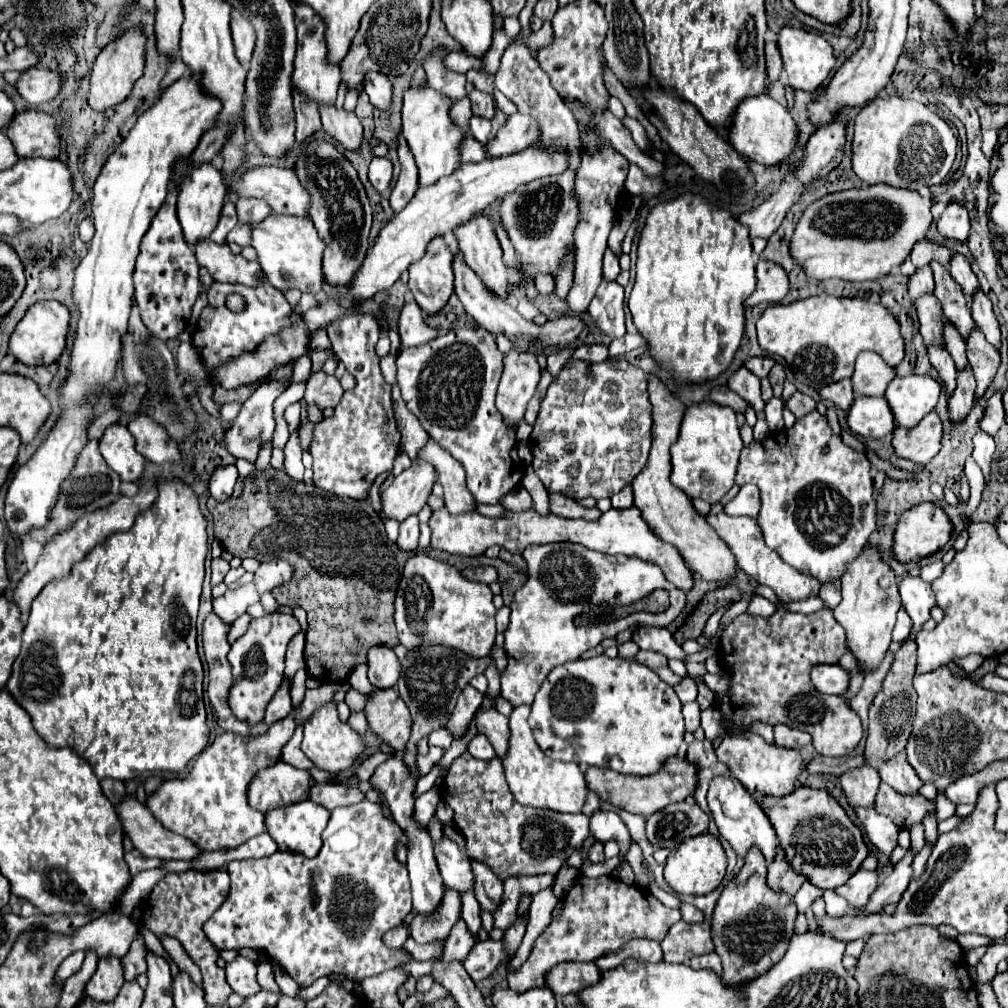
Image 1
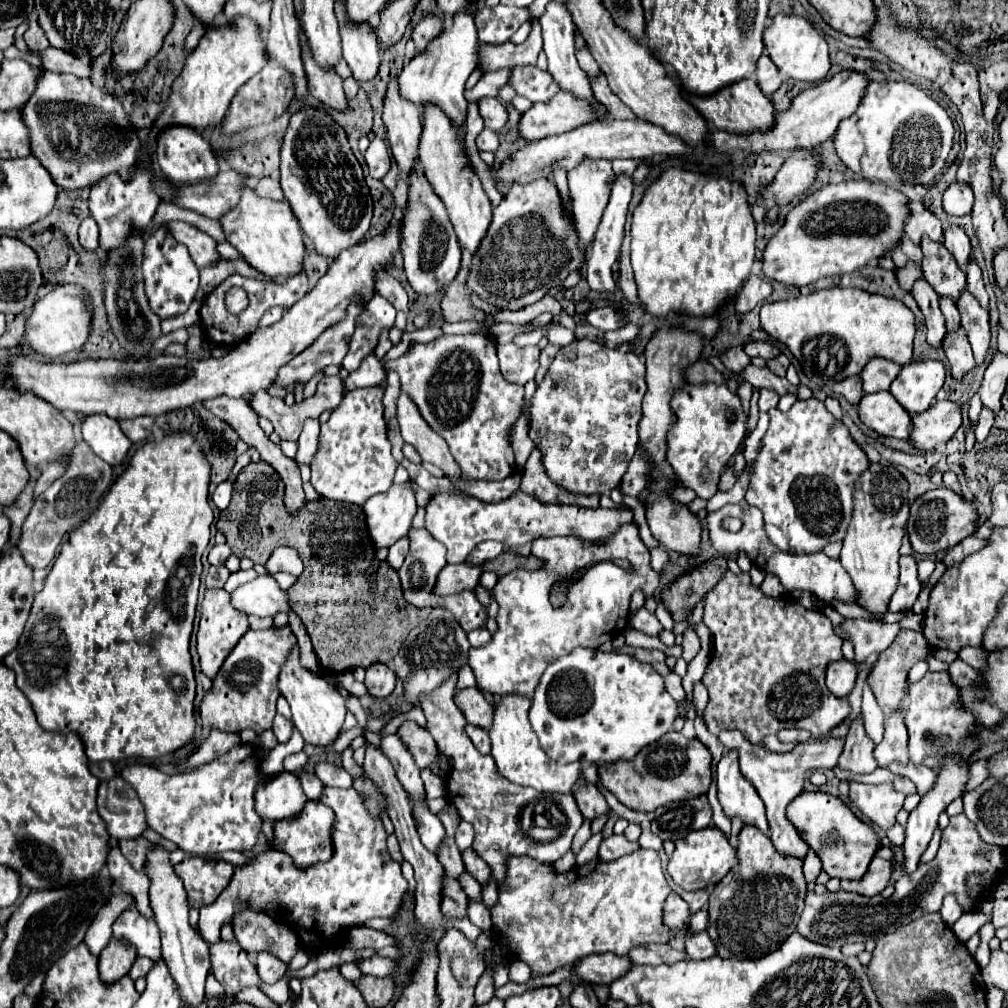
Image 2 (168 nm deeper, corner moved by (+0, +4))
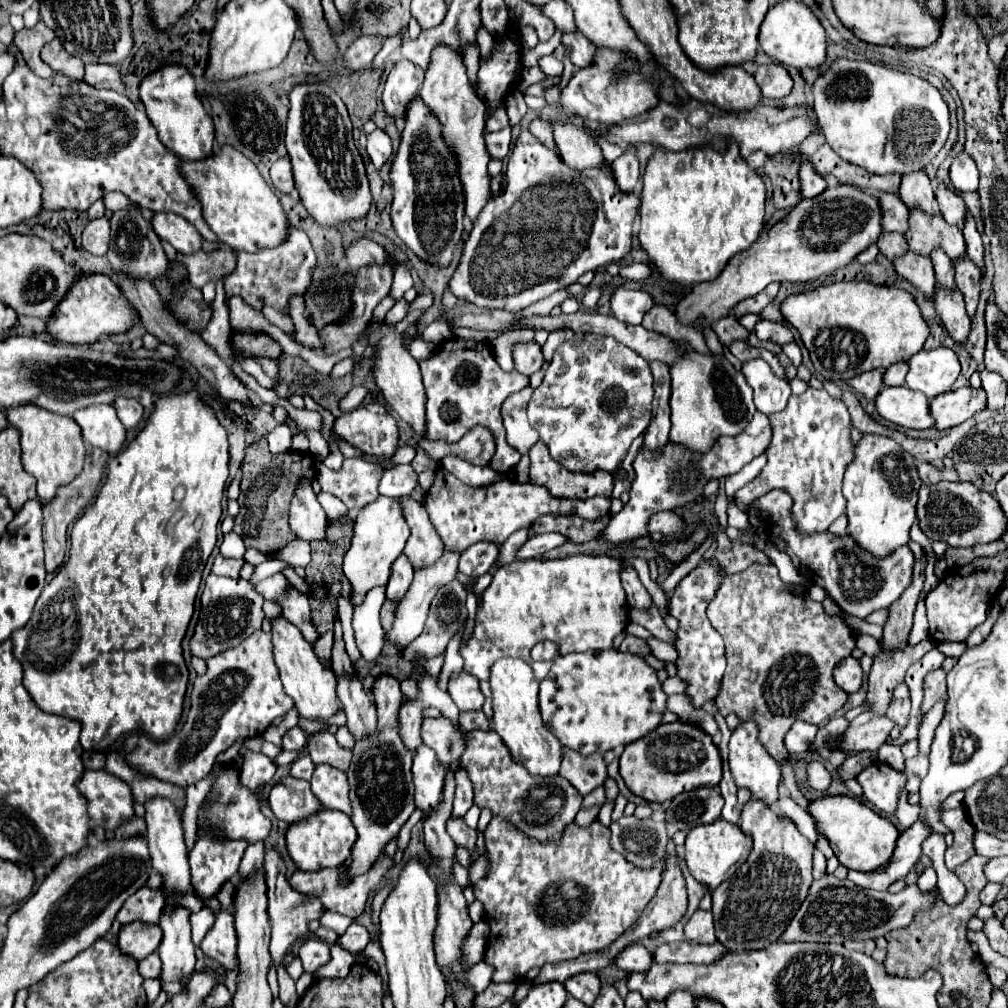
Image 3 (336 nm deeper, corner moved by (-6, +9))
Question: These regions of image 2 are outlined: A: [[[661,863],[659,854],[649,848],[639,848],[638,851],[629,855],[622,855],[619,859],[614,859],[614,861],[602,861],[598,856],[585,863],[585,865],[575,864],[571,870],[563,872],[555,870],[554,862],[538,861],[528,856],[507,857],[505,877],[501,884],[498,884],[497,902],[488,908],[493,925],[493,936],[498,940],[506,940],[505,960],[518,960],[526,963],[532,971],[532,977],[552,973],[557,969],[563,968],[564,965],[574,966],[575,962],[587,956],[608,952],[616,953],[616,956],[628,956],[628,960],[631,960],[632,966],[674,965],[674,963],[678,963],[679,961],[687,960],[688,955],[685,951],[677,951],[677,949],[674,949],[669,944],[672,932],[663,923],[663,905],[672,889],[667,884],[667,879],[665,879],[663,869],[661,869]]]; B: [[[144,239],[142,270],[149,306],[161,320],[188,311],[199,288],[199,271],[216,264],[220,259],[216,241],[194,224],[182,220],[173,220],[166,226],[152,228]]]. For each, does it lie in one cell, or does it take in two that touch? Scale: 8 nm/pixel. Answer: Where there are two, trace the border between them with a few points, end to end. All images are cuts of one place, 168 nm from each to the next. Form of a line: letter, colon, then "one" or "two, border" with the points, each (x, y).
A: two, border (668, 943), (651, 942), (636, 945), (628, 955)
B: two, border (166, 226), (166, 230), (186, 248), (191, 261), (200, 269)

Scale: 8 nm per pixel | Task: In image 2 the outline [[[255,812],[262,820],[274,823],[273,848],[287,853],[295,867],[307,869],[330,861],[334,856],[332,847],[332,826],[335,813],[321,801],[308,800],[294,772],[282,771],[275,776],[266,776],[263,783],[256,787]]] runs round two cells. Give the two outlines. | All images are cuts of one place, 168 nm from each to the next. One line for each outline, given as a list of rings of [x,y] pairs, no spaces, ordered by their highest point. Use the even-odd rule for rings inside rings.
[[[284,770],[278,775],[266,776],[263,783],[256,787],[254,799],[255,812],[261,816],[262,820],[268,819],[272,823],[299,815],[308,800],[296,774]]]
[[[307,800],[299,815],[274,823],[273,848],[287,853],[287,856],[293,860],[295,867],[299,869],[307,869],[317,863],[330,861],[334,856],[334,848],[332,847],[334,821],[335,813],[329,807],[318,800]]]

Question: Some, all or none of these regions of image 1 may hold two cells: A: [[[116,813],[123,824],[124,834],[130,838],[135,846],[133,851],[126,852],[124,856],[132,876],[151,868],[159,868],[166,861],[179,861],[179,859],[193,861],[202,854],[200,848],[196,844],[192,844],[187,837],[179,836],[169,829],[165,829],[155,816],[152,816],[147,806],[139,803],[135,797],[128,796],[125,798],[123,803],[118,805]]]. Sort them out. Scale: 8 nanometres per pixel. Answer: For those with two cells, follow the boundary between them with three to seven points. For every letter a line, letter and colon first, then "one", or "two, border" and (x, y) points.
A: two, border (135, 848), (145, 856), (156, 857), (162, 862)

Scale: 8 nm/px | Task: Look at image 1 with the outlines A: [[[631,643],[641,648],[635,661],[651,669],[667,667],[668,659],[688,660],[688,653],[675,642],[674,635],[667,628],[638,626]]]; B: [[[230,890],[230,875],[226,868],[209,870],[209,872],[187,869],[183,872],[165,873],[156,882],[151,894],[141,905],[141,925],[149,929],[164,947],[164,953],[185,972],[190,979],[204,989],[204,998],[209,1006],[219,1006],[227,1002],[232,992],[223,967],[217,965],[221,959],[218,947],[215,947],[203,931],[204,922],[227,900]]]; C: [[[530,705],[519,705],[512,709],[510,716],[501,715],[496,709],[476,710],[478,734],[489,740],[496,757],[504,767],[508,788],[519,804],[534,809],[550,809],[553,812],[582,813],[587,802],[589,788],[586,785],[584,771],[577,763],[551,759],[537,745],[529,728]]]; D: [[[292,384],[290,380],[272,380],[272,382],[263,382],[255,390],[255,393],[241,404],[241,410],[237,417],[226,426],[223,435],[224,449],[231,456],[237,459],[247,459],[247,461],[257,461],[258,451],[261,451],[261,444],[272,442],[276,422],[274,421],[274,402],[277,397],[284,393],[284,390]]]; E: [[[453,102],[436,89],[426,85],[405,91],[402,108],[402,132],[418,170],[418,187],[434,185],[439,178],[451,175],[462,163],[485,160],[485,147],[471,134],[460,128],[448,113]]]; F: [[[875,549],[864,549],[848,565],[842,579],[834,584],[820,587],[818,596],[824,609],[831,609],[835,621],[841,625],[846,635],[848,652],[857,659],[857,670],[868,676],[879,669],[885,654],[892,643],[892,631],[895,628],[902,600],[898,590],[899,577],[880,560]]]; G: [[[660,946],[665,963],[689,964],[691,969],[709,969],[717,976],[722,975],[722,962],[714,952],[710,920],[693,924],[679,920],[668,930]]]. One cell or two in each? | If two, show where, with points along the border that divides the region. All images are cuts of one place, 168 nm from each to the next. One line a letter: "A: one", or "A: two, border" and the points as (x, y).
A: two, border (641, 650), (654, 650), (662, 654), (667, 660)
B: two, border (160, 940), (164, 936), (173, 936), (180, 942), (202, 974), (202, 988)
C: two, border (508, 716), (507, 727), (510, 730), (510, 734), (507, 737), (507, 751), (500, 758)
D: one
E: two, border (468, 133), (461, 140), (457, 148), (460, 163)
F: two, border (839, 581), (841, 598), (831, 609)
G: two, border (713, 952), (698, 954), (688, 963)

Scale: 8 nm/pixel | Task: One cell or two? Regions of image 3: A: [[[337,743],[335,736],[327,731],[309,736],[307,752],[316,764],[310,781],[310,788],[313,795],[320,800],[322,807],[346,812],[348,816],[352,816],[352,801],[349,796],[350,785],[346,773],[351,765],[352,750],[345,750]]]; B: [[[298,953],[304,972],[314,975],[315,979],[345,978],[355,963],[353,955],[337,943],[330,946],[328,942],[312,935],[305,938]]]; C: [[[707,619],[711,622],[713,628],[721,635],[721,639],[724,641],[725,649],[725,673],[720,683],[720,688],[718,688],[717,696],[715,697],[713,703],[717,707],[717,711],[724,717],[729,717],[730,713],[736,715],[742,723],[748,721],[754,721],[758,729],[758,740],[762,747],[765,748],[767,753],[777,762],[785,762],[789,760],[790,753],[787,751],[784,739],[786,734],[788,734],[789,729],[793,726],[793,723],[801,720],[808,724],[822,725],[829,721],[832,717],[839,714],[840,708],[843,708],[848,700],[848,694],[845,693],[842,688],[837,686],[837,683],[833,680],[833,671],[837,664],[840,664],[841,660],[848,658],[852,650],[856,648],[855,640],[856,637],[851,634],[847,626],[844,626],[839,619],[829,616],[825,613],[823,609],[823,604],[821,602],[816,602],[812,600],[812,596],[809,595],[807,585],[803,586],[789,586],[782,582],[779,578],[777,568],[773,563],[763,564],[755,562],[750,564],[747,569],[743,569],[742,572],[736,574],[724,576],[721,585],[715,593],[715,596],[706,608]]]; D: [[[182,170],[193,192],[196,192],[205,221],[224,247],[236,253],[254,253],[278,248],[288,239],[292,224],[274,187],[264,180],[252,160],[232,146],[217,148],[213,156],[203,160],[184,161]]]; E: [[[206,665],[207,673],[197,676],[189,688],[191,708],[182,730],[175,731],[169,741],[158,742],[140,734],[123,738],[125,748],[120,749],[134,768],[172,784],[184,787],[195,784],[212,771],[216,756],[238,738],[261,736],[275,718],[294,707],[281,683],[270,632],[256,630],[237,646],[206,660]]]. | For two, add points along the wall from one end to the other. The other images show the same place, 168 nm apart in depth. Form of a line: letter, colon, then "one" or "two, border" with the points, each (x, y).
A: two, border (316, 765), (327, 763), (345, 772)
B: two, border (330, 946), (330, 959), (313, 974)
C: one
D: one
E: one

